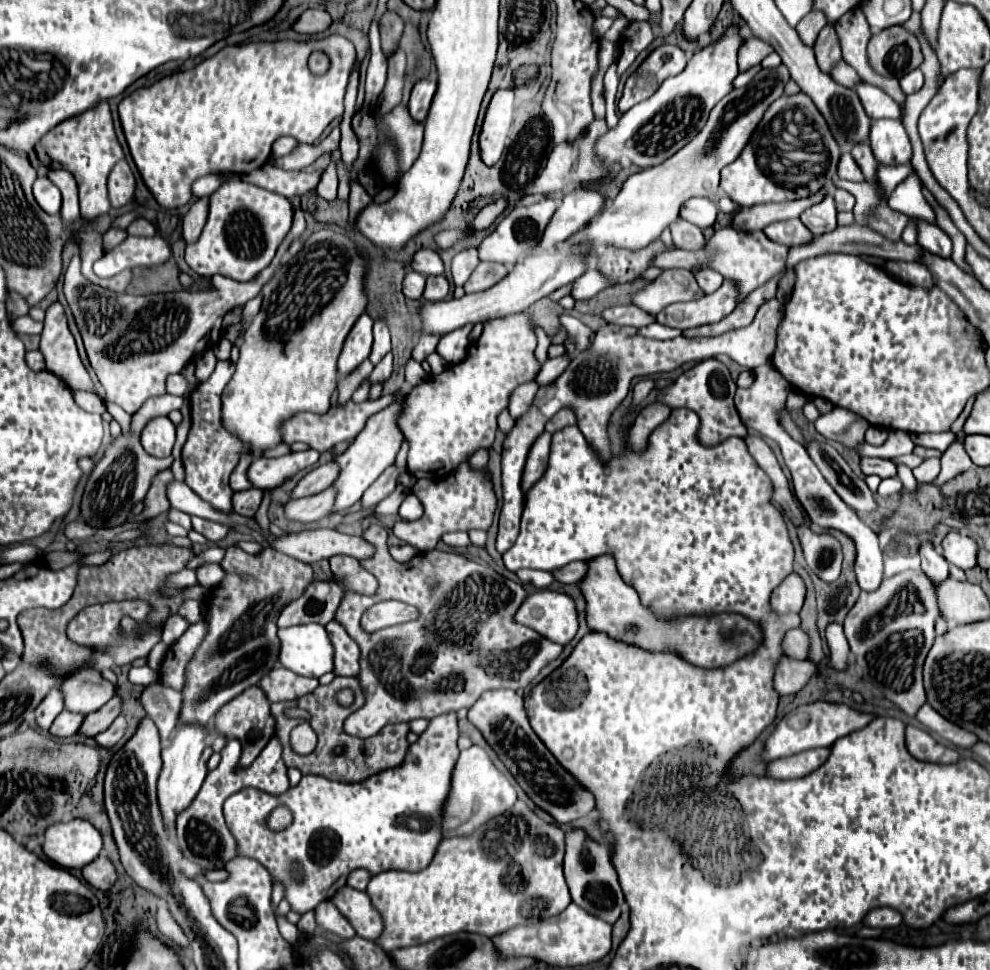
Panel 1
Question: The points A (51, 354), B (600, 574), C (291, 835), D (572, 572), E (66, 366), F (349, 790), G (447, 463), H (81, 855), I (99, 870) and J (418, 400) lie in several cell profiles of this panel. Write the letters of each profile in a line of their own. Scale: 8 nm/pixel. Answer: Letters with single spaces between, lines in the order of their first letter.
A E
B
C F
D
G J
H
I

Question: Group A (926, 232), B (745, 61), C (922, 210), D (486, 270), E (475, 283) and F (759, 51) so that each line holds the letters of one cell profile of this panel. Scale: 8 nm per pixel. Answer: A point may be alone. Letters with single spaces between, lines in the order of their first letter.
A
B F
C
D E

